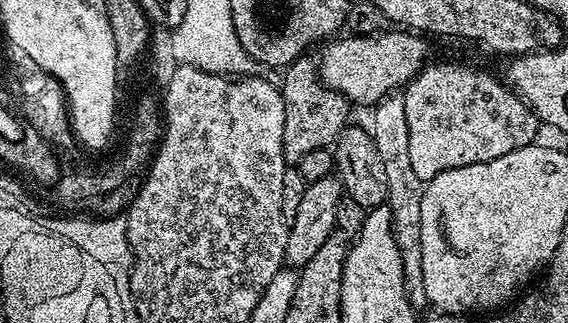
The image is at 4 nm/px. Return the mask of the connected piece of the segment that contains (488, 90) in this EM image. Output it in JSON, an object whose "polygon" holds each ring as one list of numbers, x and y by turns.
{"polygon":[[429,62,423,67,414,78,412,78,407,87,403,88,404,104,406,105,406,125,410,129,410,162,414,168,414,174,425,181,438,177,446,169,458,169,466,165,478,165,486,161,494,161,494,157,506,157,506,153,514,153,514,149,531,147,537,142,536,127,538,120,535,113,516,96,507,82,495,79,488,71,479,71,476,67,467,67,464,63,435,63]]}

